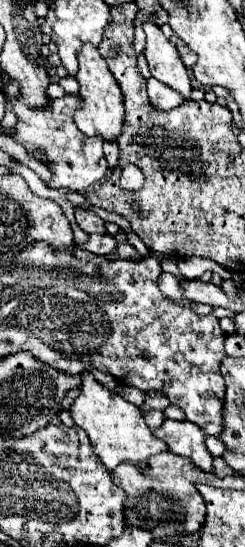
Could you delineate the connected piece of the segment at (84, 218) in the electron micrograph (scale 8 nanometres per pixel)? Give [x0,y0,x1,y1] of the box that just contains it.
[74,209,106,235]

